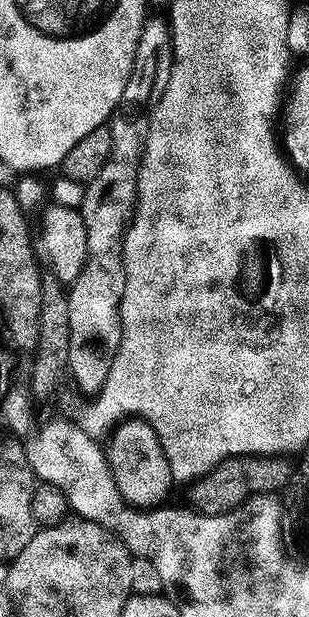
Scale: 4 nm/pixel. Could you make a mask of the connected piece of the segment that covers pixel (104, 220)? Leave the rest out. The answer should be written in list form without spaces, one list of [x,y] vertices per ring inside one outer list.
[[[146,18],[139,33],[139,45],[135,45],[131,77],[127,77],[121,103],[107,124],[111,133],[111,153],[107,156],[107,165],[99,169],[99,177],[84,184],[85,196],[79,210],[87,229],[87,255],[79,277],[72,280],[67,291],[71,321],[68,374],[71,379],[73,375],[74,381],[88,393],[96,393],[103,385],[119,349],[121,298],[125,284],[121,246],[125,240],[125,228],[137,207],[137,178],[147,141],[149,113],[159,97],[163,97],[163,89],[167,89],[172,64],[173,33],[168,22],[164,18]]]

